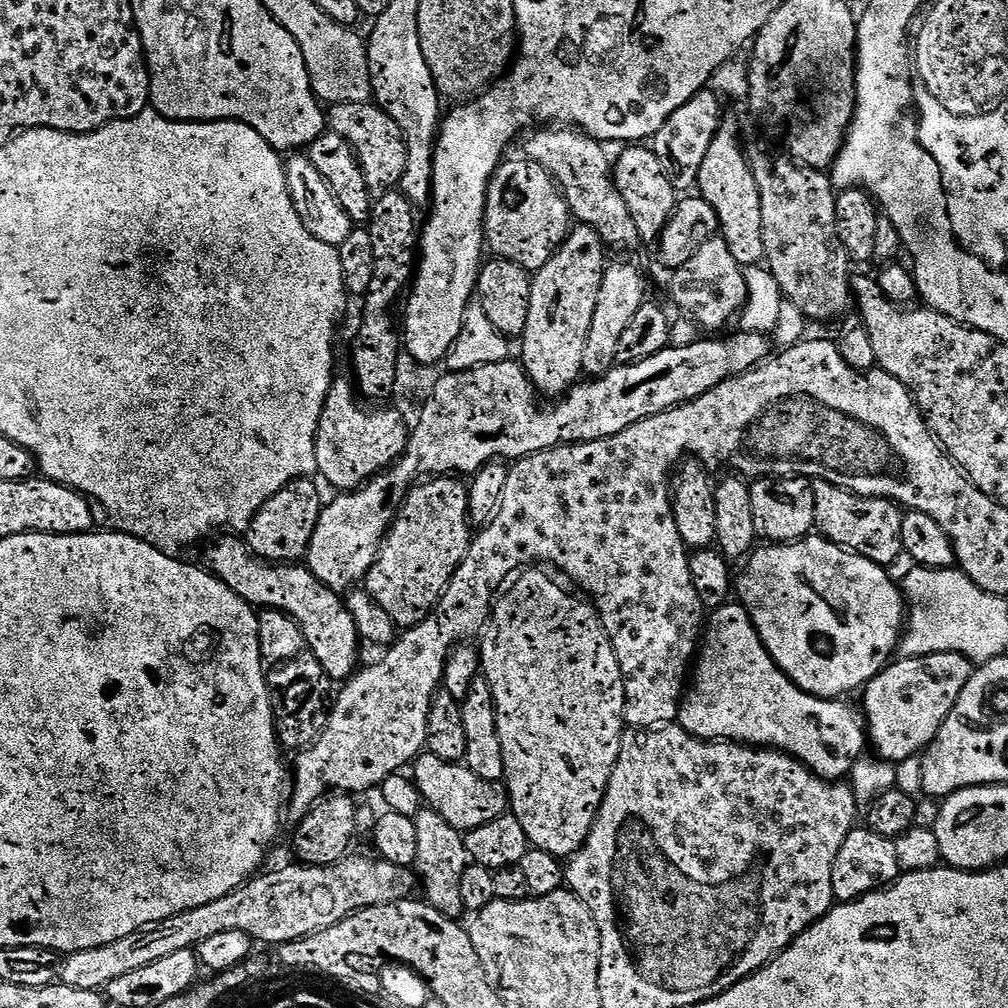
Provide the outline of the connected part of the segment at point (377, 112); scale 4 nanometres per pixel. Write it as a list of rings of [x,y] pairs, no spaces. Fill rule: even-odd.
[[[375,102],[367,104],[334,104],[327,109],[326,117],[327,127],[342,138],[346,138],[349,146],[356,151],[368,188],[374,194],[393,191],[403,178],[407,166],[407,142],[404,140],[403,130],[398,126],[398,122],[394,122],[394,118],[390,118],[390,114],[386,114],[379,104]]]

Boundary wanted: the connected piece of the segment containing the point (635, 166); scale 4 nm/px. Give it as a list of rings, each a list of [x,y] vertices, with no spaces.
[[[651,147],[625,148],[628,149],[620,157],[615,157],[612,181],[618,194],[622,194],[622,202],[626,202],[626,210],[630,210],[630,218],[634,218],[634,227],[638,229],[641,241],[645,245],[655,245],[676,214],[678,193],[674,190],[674,186],[670,186],[670,178],[666,178],[662,170],[662,162],[658,162]]]

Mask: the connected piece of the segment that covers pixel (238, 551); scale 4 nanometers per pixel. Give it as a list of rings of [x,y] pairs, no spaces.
[[[224,534],[220,538],[217,544],[209,546],[204,556],[207,571],[253,608],[287,614],[303,634],[307,651],[322,662],[322,670],[326,670],[328,677],[334,682],[347,681],[357,671],[356,659],[360,656],[362,641],[345,597],[330,590],[330,586],[323,584],[307,567],[269,564],[259,560],[239,535]]]

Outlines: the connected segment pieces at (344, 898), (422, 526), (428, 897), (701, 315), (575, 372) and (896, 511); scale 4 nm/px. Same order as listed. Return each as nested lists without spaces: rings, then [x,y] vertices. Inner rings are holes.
[[[349,854],[337,864],[295,863],[277,872],[257,874],[238,890],[226,894],[226,898],[186,910],[147,930],[118,938],[118,942],[71,953],[61,963],[59,983],[74,986],[74,990],[100,992],[107,989],[114,978],[122,978],[122,974],[130,974],[130,970],[142,970],[142,966],[150,966],[150,962],[158,962],[158,958],[178,954],[178,950],[195,949],[196,945],[206,942],[206,938],[222,934],[222,930],[250,934],[253,941],[260,943],[261,940],[264,946],[294,943],[342,923],[362,908],[381,907],[409,899],[413,895],[412,887],[418,884],[412,868],[394,866],[379,858],[367,860],[364,856]]]
[[[451,475],[429,479],[429,484],[416,488],[408,496],[404,509],[399,509],[380,550],[380,557],[366,577],[366,591],[401,629],[422,623],[436,611],[436,606],[451,584],[459,564],[468,556],[474,528],[468,519],[468,488]]]
[[[421,807],[414,819],[418,830],[418,858],[414,872],[422,888],[424,884],[423,899],[442,915],[459,921],[460,915],[465,915],[466,912],[462,900],[462,878],[470,865],[464,836],[458,830],[454,830],[454,826],[446,822],[446,818],[442,818],[430,807]]]
[[[717,234],[700,243],[698,254],[671,273],[672,300],[684,312],[689,312],[704,328],[720,328],[737,319],[748,300],[745,269],[734,262],[730,246]]]
[[[576,226],[569,231],[559,252],[532,276],[530,310],[526,314],[524,345],[520,348],[519,359],[541,397],[563,397],[581,379],[584,371],[582,353],[586,351],[590,322],[594,322],[598,290],[602,290],[606,267],[604,255],[605,246],[595,230]]]
[[[817,483],[814,488],[816,493],[816,528],[819,535],[839,548],[866,558],[875,564],[892,566],[896,559],[901,559],[904,550],[902,542],[904,512],[899,503],[888,498],[887,500],[875,500],[872,496],[855,496],[854,493],[847,492],[846,489],[839,488],[836,484],[819,484]]]

